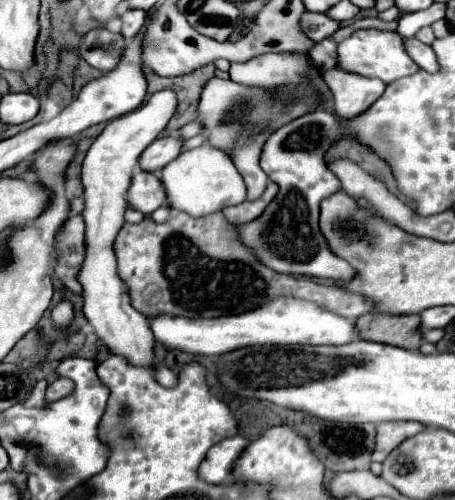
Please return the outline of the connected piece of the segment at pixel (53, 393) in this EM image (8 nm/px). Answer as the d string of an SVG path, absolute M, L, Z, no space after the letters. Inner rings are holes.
M55 379L49 387L47 387L47 393L45 393L45 401L47 403L53 403L53 401L59 401L65 397L65 393L73 393L73 383L69 379Z

